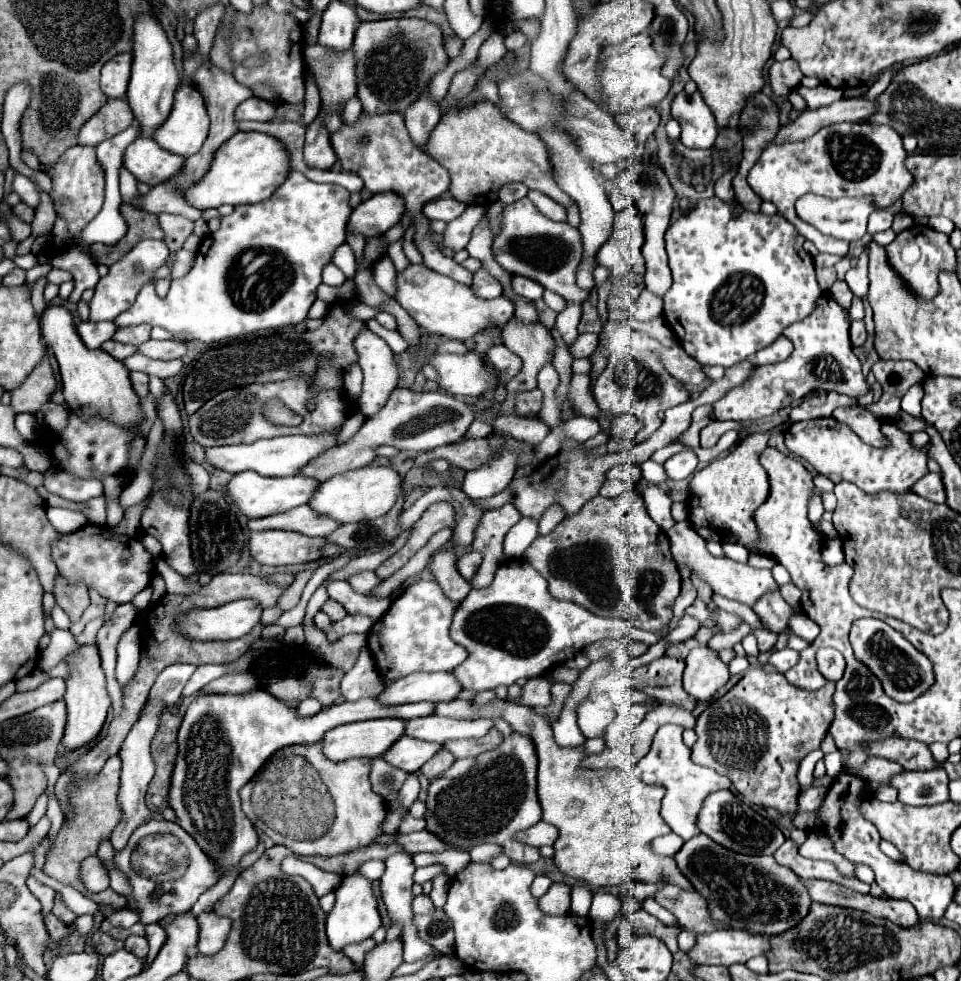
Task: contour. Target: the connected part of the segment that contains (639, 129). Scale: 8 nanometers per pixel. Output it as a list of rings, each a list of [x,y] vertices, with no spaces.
[[[646,108],[646,110],[632,110],[628,114],[620,114],[616,116],[616,122],[622,126],[622,128],[634,128],[636,130],[636,136],[638,136],[638,142],[644,144],[646,138],[650,134],[654,134],[654,130],[658,128],[660,124],[660,114],[652,108]]]

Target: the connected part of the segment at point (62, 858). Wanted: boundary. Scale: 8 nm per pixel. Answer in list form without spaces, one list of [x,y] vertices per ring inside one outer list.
[[[112,756],[106,760],[104,768],[92,776],[92,778],[80,778],[76,776],[76,782],[70,788],[70,804],[72,804],[72,812],[74,818],[66,820],[64,826],[60,828],[60,832],[54,838],[54,846],[46,856],[46,864],[42,868],[42,872],[66,886],[76,888],[78,892],[82,892],[86,898],[98,902],[98,904],[108,904],[114,908],[124,908],[126,906],[126,898],[116,894],[112,888],[106,888],[98,894],[88,892],[86,886],[80,880],[80,864],[88,858],[94,856],[100,842],[108,840],[112,834],[112,828],[116,828],[116,824],[120,822],[120,804],[118,804],[118,788],[120,788],[120,760],[118,756]]]

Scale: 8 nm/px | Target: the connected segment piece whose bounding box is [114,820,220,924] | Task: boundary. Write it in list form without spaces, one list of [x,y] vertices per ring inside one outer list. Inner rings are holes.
[[[146,822],[142,824],[140,828],[134,830],[134,834],[130,836],[130,842],[124,850],[116,852],[116,858],[114,858],[116,866],[130,878],[130,884],[132,884],[132,896],[136,900],[136,904],[140,906],[140,922],[142,924],[150,924],[150,922],[158,922],[160,918],[164,918],[166,914],[178,914],[178,912],[186,912],[194,906],[194,902],[200,898],[200,894],[204,894],[208,888],[212,888],[218,880],[220,880],[220,870],[216,868],[216,862],[212,858],[206,856],[206,852],[202,852],[196,844],[196,840],[192,836],[188,836],[188,832],[184,832],[184,828],[180,828],[176,822]],[[150,834],[174,834],[186,848],[188,848],[188,870],[182,878],[178,880],[170,880],[170,882],[162,882],[162,884],[156,884],[156,882],[148,882],[146,878],[142,878],[140,874],[134,874],[132,872],[132,866],[130,866],[130,854],[134,850],[134,846],[138,844],[138,840],[142,840],[144,836],[150,836]]]

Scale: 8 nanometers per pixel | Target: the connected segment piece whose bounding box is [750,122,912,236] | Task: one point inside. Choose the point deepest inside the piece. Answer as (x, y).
(846, 159)

